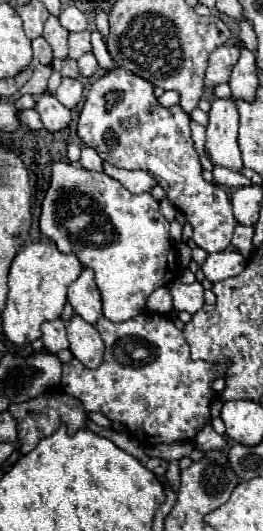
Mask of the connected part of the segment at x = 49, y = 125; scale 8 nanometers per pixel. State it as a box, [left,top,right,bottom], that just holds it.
[35,94,71,132]

